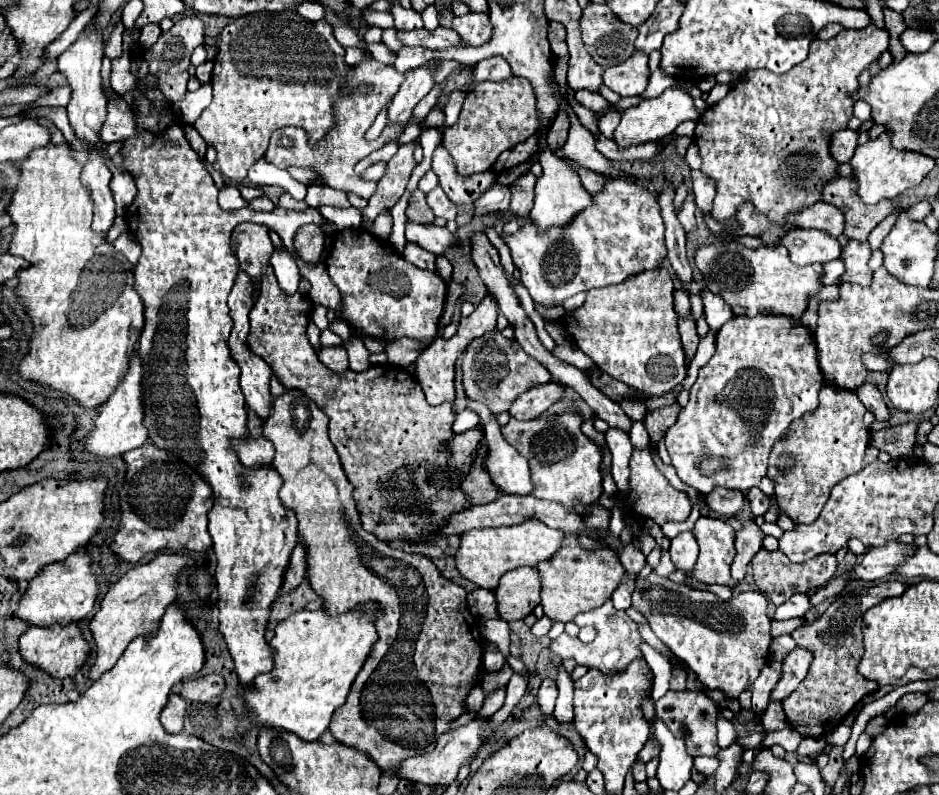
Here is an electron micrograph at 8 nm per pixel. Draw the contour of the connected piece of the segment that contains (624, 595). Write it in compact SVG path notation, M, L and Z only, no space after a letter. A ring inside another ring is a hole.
M629 580L625 584L620 584L611 595L612 603L616 610L626 610L631 607L632 604L632 593L635 588L635 580Z

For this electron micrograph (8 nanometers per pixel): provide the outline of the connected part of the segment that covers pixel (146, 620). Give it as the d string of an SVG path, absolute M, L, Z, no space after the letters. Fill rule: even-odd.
M159 554L147 564L137 564L129 570L119 582L111 584L109 592L101 600L99 612L93 616L89 630L95 636L95 664L91 666L89 680L97 680L103 672L107 672L129 646L129 642L137 636L153 636L157 632L157 624L165 614L165 608L173 602L177 590L177 574L185 568L193 566L195 560L177 554Z

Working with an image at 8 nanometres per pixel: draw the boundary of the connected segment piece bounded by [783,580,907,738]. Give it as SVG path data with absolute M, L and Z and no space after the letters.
M885 580L877 586L859 588L843 592L829 608L827 612L815 620L813 624L805 624L797 628L791 636L797 642L797 646L807 648L809 652L817 652L813 658L813 664L809 668L807 678L797 686L797 690L783 700L783 712L791 728L795 728L801 738L823 738L829 732L833 732L835 726L839 726L851 710L871 692L879 690L879 686L867 678L863 678L857 672L857 664L863 656L863 644L861 644L861 624L863 614L883 602L885 598L901 596L905 592L905 584L897 580Z

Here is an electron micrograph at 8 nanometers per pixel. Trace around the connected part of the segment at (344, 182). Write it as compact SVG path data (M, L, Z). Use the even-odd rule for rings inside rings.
M337 26L333 28L333 36L337 38L337 42L341 46L357 46L361 48L367 58L361 60L359 64L353 66L353 74L349 76L345 88L347 88L347 94L339 100L335 100L333 104L333 116L335 116L335 126L331 130L331 140L325 138L325 140L319 140L317 144L309 144L309 136L305 130L301 128L295 128L295 126L287 126L287 128L281 128L281 130L275 130L271 140L269 140L269 148L267 148L267 154L265 154L265 160L277 168L287 168L287 166L299 166L299 168L317 168L317 174L325 180L327 186L331 188L337 188L337 190L343 190L343 192L353 192L361 198L369 198L373 192L375 192L375 182L365 182L361 178L355 176L353 172L353 166L365 158L367 154L371 154L373 150L379 150L381 148L381 142L375 140L375 142L367 142L363 140L363 134L369 130L369 126L375 122L377 114L389 104L389 100L393 100L393 96L397 94L401 82L405 80L403 74L397 74L397 70L389 64L381 64L377 62L367 44L357 36L357 32L349 26ZM359 84L363 86L369 86L369 92L359 92Z

